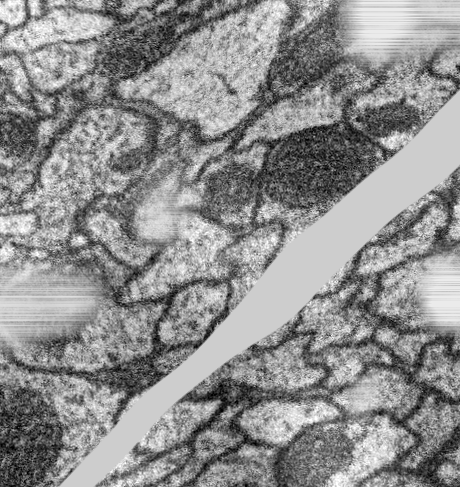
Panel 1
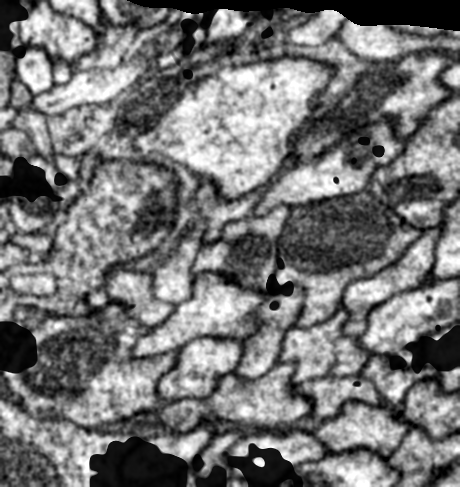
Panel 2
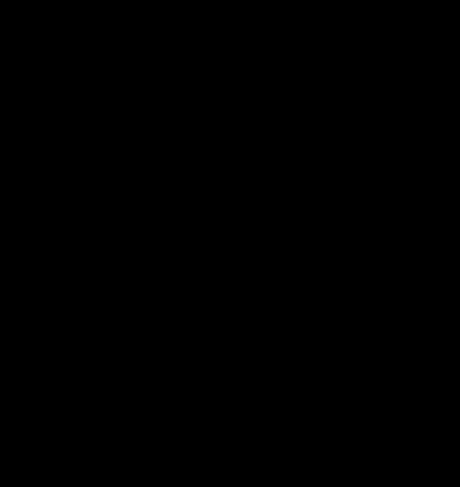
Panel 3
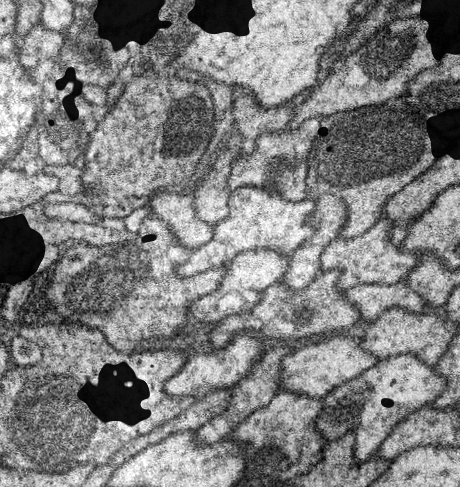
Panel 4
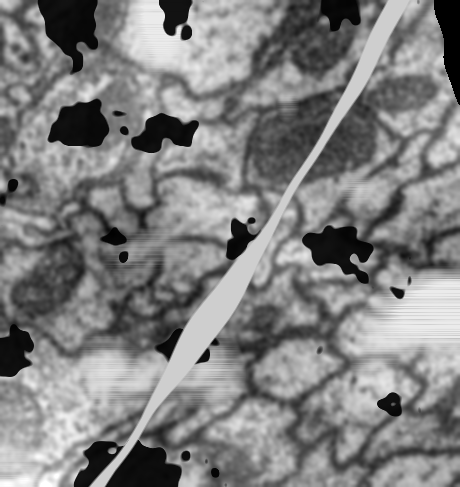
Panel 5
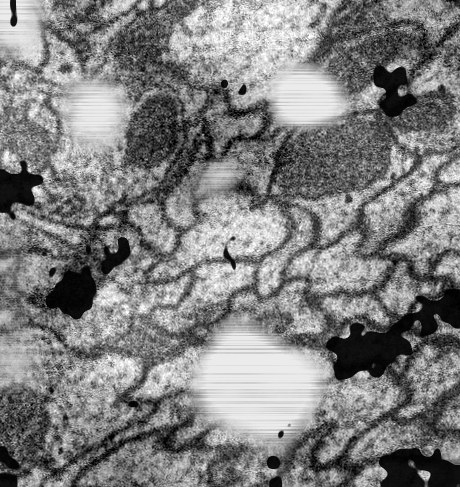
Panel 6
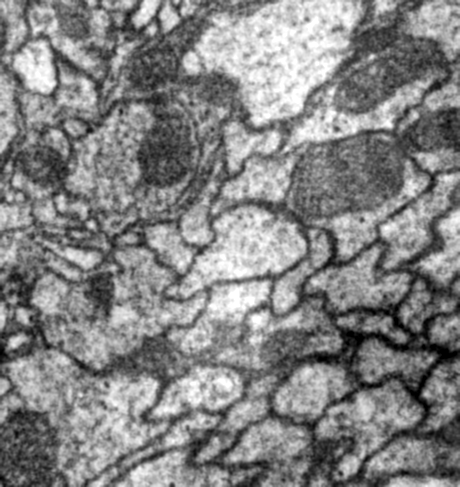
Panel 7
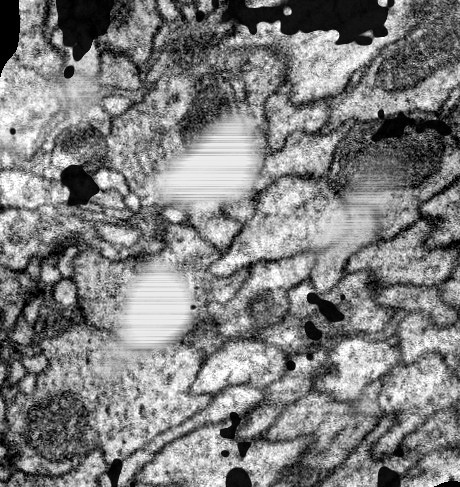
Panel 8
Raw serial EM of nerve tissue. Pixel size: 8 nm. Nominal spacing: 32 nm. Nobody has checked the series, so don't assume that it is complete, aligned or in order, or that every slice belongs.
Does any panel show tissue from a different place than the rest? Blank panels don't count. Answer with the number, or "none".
none

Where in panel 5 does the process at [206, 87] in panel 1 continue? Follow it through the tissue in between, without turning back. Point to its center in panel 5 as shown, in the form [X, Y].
[198, 24]

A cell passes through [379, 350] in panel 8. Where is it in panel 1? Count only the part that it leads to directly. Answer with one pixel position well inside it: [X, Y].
[275, 421]

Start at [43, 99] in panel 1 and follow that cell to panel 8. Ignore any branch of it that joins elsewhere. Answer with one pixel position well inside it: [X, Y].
[116, 106]

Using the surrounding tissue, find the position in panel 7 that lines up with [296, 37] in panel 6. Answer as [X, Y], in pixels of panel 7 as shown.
[307, 58]

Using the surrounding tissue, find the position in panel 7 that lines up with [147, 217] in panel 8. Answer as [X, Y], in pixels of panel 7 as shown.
[109, 240]

